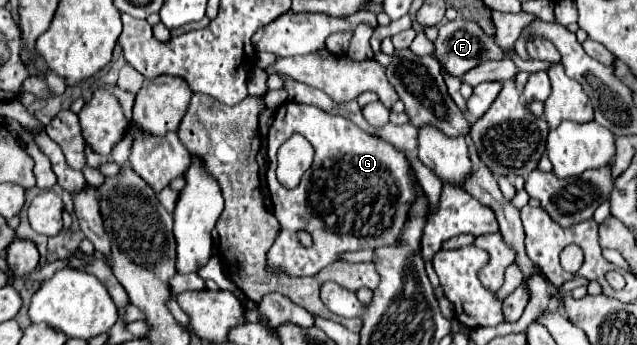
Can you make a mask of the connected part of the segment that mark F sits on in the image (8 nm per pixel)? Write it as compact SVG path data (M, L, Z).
M459 18L439 24L439 36L433 40L433 46L433 56L441 62L443 70L457 78L485 60L507 58L495 44L495 38L487 38L479 26Z

